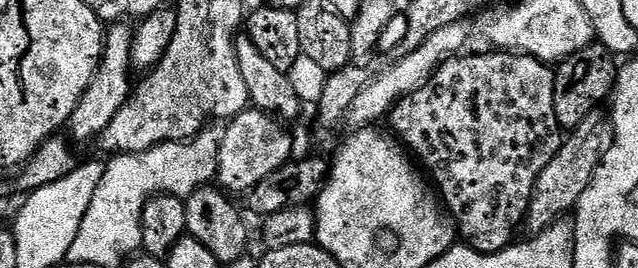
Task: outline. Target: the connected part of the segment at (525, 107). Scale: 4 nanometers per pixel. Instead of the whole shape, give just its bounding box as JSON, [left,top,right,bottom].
[390,50,562,252]

